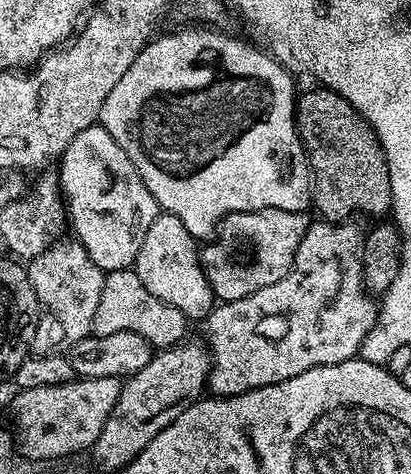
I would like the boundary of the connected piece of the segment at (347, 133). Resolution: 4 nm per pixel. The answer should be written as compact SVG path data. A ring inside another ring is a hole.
M314 88L308 93L298 94L295 102L295 126L311 165L313 205L316 210L319 208L318 216L328 221L346 221L358 218L358 213L364 213L367 217L390 214L393 202L389 191L389 167L385 151L373 127L344 97L337 95L332 89Z

